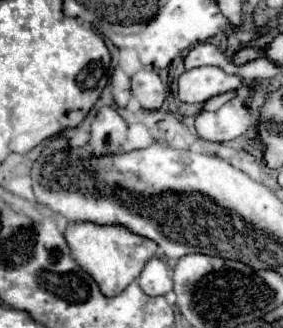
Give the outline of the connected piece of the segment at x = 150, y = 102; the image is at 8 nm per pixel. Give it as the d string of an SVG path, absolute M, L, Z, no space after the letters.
M139 70L131 76L131 94L139 100L139 104L147 110L161 108L169 86L161 82L155 70Z

